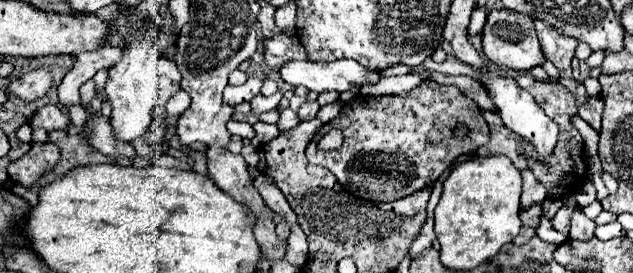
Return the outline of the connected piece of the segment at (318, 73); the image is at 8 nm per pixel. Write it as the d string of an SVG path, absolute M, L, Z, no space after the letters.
M291 60L279 68L279 78L289 86L305 86L313 92L327 90L353 90L363 84L379 82L379 72L367 70L355 60L333 60L333 62L301 62Z

